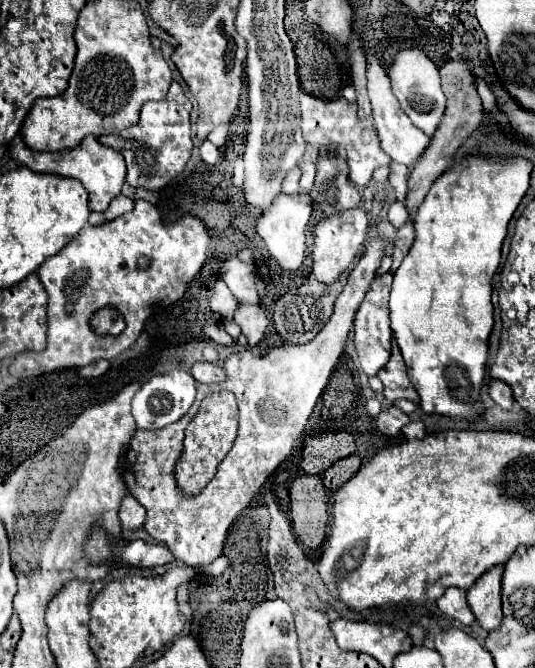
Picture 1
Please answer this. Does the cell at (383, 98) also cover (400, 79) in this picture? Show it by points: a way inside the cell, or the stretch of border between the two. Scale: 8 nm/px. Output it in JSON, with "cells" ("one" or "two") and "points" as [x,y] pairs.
{"cells":"two","points":[[387,67],[393,93],[399,100],[403,111],[410,117],[412,124],[415,124],[416,128],[422,130],[425,135],[431,136]]}

